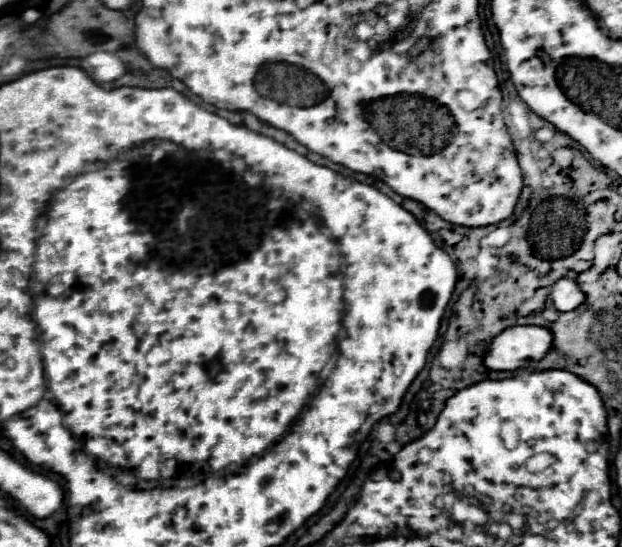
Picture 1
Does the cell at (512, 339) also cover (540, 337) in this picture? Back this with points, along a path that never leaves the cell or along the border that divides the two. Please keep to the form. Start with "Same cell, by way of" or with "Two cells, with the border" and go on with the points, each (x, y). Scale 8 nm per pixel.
Same cell, by way of (526, 340)

